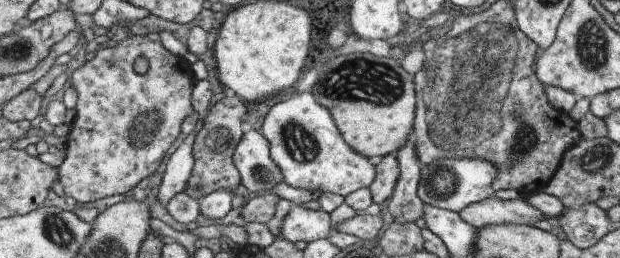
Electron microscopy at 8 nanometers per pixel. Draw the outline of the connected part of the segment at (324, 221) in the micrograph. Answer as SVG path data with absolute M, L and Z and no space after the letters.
M301 204L292 205L282 219L281 233L288 242L323 239L331 232L329 214L323 210L311 210Z

